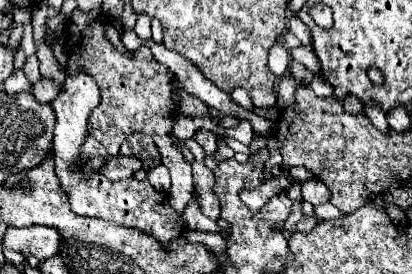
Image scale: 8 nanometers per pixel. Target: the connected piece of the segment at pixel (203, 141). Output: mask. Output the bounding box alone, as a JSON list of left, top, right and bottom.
[193,128,217,156]

